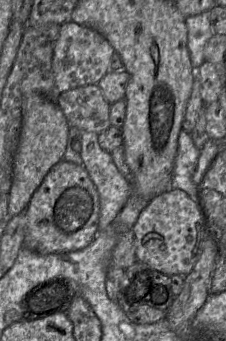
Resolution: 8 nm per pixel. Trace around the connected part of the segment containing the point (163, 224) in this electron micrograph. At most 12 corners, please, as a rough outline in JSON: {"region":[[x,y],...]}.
{"region":[[185,191],[157,195],[132,229],[137,261],[187,276],[208,225]]}

